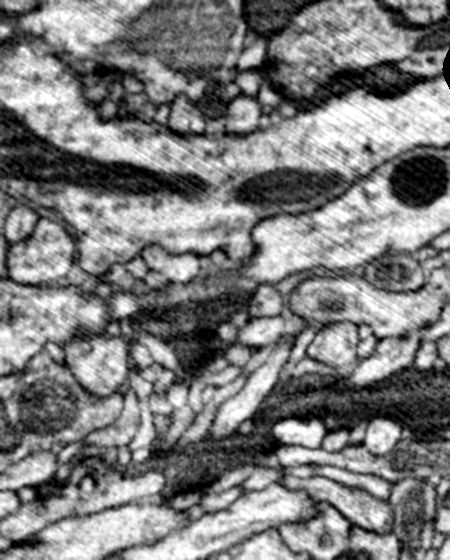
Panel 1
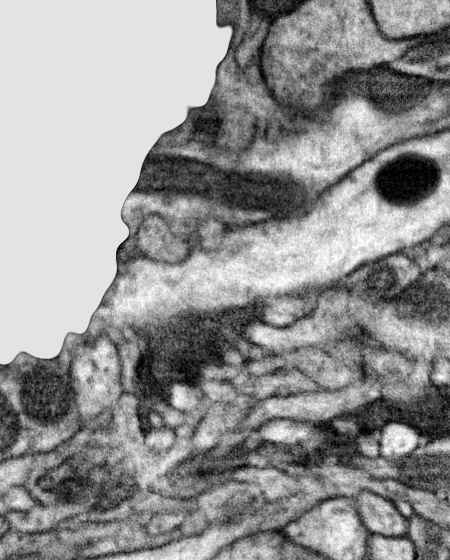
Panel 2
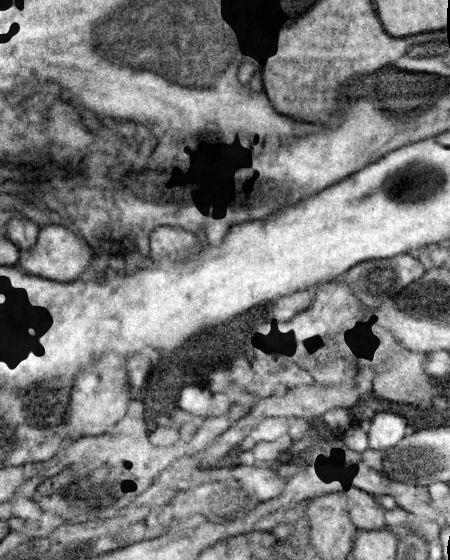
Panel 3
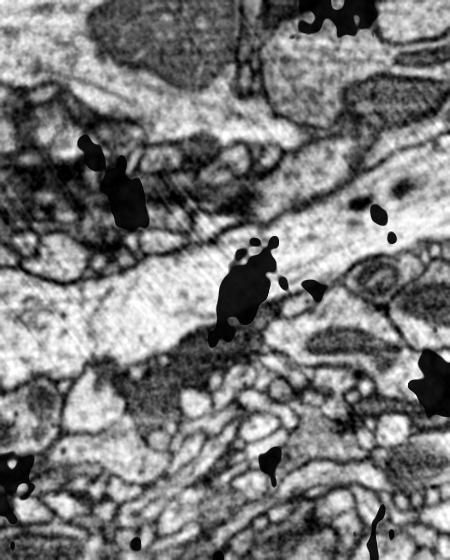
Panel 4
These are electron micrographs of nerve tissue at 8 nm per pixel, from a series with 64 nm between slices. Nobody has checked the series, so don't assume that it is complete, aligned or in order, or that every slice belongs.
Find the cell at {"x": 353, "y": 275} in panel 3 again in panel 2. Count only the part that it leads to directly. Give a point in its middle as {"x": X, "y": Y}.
{"x": 373, "y": 283}

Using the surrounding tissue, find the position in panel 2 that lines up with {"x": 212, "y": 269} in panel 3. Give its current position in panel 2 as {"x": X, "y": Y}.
{"x": 201, "y": 261}

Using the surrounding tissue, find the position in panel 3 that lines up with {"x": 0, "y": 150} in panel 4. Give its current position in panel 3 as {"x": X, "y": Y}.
{"x": 0, "y": 149}

